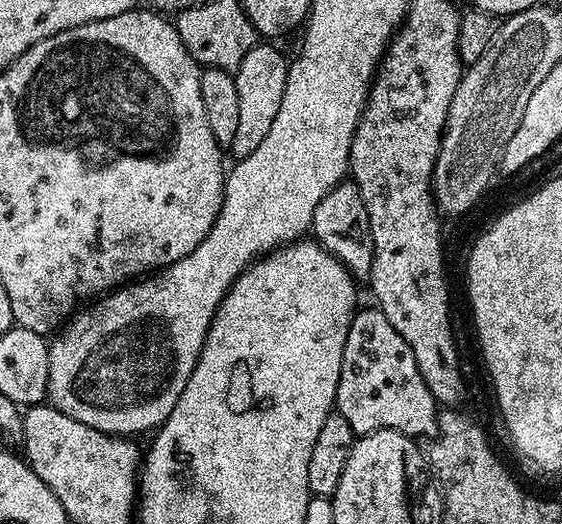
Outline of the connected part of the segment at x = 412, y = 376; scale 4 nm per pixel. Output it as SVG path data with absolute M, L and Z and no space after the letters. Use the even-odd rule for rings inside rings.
M364 308L355 311L344 342L340 386L336 386L334 399L336 411L344 414L355 437L385 428L403 432L408 438L437 433L440 405L432 390L428 390L424 378L420 378L420 366L416 366L412 346L396 334L396 326L384 318L381 308Z

